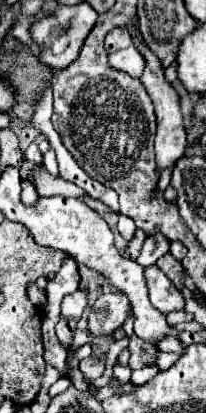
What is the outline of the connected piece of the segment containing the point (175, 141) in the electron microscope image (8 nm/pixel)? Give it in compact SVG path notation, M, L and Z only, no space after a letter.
M137 17L133 19L133 27L135 27L135 37L133 37L133 47L143 55L145 59L145 69L141 75L141 83L145 85L151 101L155 103L155 113L157 113L157 133L155 133L155 155L157 155L157 165L159 171L173 165L179 157L183 157L185 153L185 127L183 127L183 119L181 119L181 109L179 109L179 95L177 91L173 91L173 87L165 81L161 63L157 61L157 57L149 51L149 47L145 47L143 37L139 33L139 21Z

